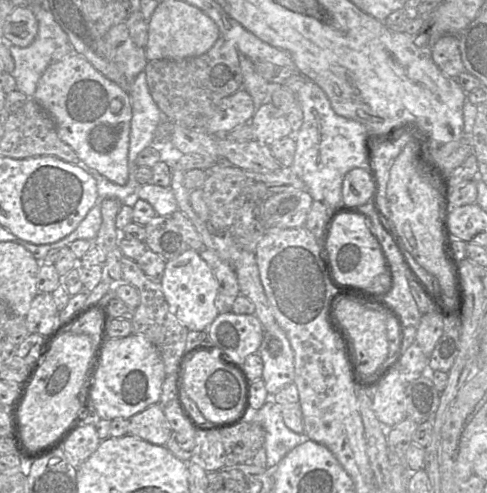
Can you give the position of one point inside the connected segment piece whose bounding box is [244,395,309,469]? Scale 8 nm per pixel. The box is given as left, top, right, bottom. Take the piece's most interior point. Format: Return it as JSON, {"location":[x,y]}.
{"location":[279,440]}

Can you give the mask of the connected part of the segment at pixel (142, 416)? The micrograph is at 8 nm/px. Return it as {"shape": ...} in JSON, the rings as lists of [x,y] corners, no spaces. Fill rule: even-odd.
{"shape":[[[154,404],[128,419],[128,435],[141,438],[151,444],[165,446],[172,428],[163,408]]]}

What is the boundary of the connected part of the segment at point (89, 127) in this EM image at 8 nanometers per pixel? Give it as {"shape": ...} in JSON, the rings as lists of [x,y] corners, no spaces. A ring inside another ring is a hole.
{"shape":[[[73,53],[48,65],[30,99],[51,115],[59,138],[74,150],[80,165],[87,166],[115,184],[128,182],[132,117],[128,92],[104,77],[83,56]]]}

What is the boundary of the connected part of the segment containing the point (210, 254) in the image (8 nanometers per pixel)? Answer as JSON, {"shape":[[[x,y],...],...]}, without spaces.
{"shape":[[[204,248],[200,257],[208,264],[217,281],[216,307],[220,313],[231,312],[230,308],[239,295],[240,286],[234,269],[214,251]]]}

